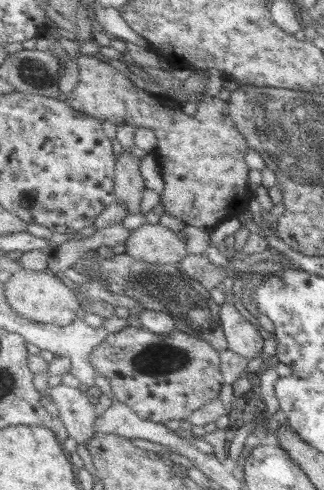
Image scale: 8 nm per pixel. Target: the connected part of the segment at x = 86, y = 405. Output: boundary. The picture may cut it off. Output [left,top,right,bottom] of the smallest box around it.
[46,384,100,448]

